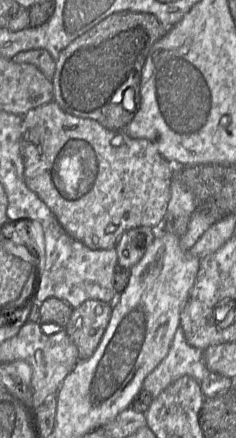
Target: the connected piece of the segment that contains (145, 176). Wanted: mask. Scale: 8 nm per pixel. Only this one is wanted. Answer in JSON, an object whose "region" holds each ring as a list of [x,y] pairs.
{"region":[[[55,101],[34,108],[22,118],[21,154],[24,162],[24,178],[27,187],[34,192],[52,211],[60,225],[73,239],[92,250],[113,249],[122,234],[137,227],[160,228],[165,219],[171,183],[175,167],[161,156],[154,145],[146,139],[131,138],[123,131],[111,131],[92,119],[79,118],[63,111]]]}

